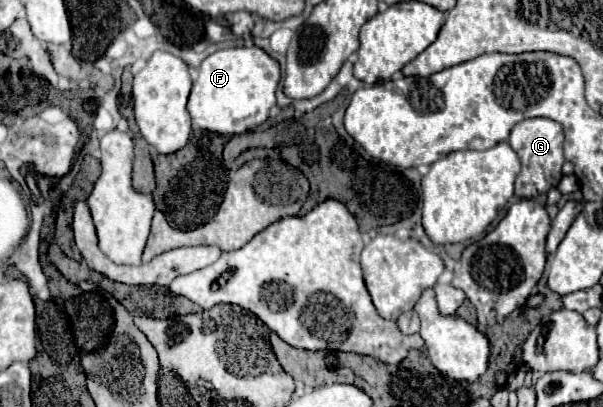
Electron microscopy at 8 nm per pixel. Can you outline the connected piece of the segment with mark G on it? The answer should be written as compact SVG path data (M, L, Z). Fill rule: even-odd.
M529 118L513 126L509 135L509 146L517 152L521 160L521 172L515 182L515 196L535 198L539 194L555 188L563 176L563 128L549 118Z

